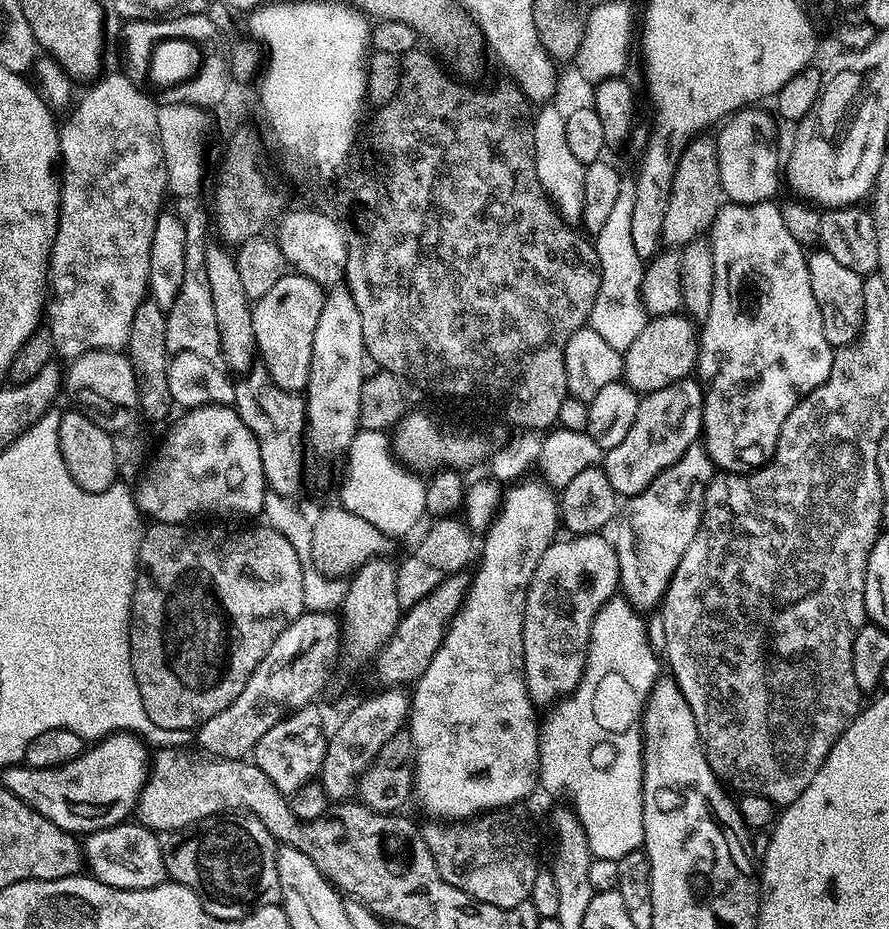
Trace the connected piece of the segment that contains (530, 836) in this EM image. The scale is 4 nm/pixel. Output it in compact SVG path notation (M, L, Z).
M493 810L483 813L475 818L465 819L463 822L428 822L432 824L423 825L422 835L426 846L430 850L430 854L434 854L434 866L436 872L446 882L450 882L450 886L454 886L458 891L465 892L473 900L478 902L486 902L490 906L498 906L499 908L513 908L519 904L529 903L532 887L534 886L534 878L538 871L536 865L536 836L532 833L532 828L528 825L528 820L522 813L516 812L520 810Z

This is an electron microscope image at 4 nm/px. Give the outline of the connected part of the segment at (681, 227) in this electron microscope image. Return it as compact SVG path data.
M701 134L695 140L689 140L684 147L684 153L676 161L674 186L670 190L666 206L666 222L662 222L660 231L663 243L668 246L683 246L691 240L701 239L711 229L725 200L715 139L711 135Z

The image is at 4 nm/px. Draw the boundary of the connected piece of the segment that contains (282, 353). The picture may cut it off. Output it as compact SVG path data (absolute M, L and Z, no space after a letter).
M285 274L252 305L254 338L259 363L268 371L270 379L284 391L300 394L308 387L310 358L314 350L314 330L318 326L318 314L322 314L325 295L325 289L310 278L299 274Z

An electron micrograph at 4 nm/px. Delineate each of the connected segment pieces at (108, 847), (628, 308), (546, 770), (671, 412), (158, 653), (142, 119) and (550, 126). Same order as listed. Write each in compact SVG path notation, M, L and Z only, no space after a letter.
M139 822L115 824L91 833L83 841L82 851L86 857L87 871L106 886L146 890L165 883L168 876L162 862L160 836Z
M635 175L620 177L620 190L616 203L611 209L606 223L594 236L594 246L599 258L600 282L598 298L595 299L589 316L589 327L598 332L620 353L628 349L635 338L645 329L648 315L640 298L641 280L645 263L634 246L631 233L631 219L637 202L637 182Z
M613 598L596 612L588 634L588 648L584 657L584 672L576 687L559 702L553 703L548 717L540 724L541 785L565 788L576 817L586 830L588 845L595 858L623 861L644 843L642 822L642 782L644 758L642 753L642 711L656 677L661 675L662 664L648 641L646 620L627 600Z
M685 378L662 390L647 393L639 401L634 422L624 440L608 450L602 460L604 473L617 495L636 496L658 473L673 465L699 439L703 411L703 387L694 378Z
M152 522L145 527L144 536L140 540L140 553L138 554L138 567L136 570L136 589L132 591L132 615L128 621L128 641L130 642L130 666L134 670L134 682L138 682L138 694L142 694L142 706L146 706L146 714L150 714L150 722L154 722L154 726L162 726L162 730L189 730L199 729L201 724L206 723L210 718L214 718L214 714L218 714L222 710L226 710L226 706L230 706L234 702L234 698L238 698L238 694L242 694L242 690L246 686L246 682L254 674L254 670L258 666L258 662L262 662L262 658L266 658L266 654L270 650L270 646L274 646L274 642L278 638L278 634L282 634L282 630L286 630L286 626L296 617L303 614L306 610L303 604L302 580L303 568L301 558L296 550L282 534L275 532L269 526L261 526L262 528L248 528L245 532L211 532L208 528L188 528L187 523L183 524L161 524Z
M123 74L117 76L101 75L91 85L92 89L75 101L76 109L68 121L59 125L60 129L60 159L62 165L62 179L60 180L60 221L56 231L56 241L52 247L50 261L50 288L53 293L60 295L61 308L49 303L46 308L46 327L53 335L53 346L61 356L75 358L93 352L94 350L110 350L115 352L123 349L128 342L130 334L130 322L134 322L134 310L148 296L148 275L150 274L150 246L154 242L154 230L165 207L164 196L168 192L168 171L166 170L166 158L162 150L162 138L158 130L158 107L151 95L143 92L141 85Z
M552 104L543 105L533 117L535 169L543 190L552 201L557 213L573 226L581 223L584 212L586 169L572 153L566 138L566 116Z

